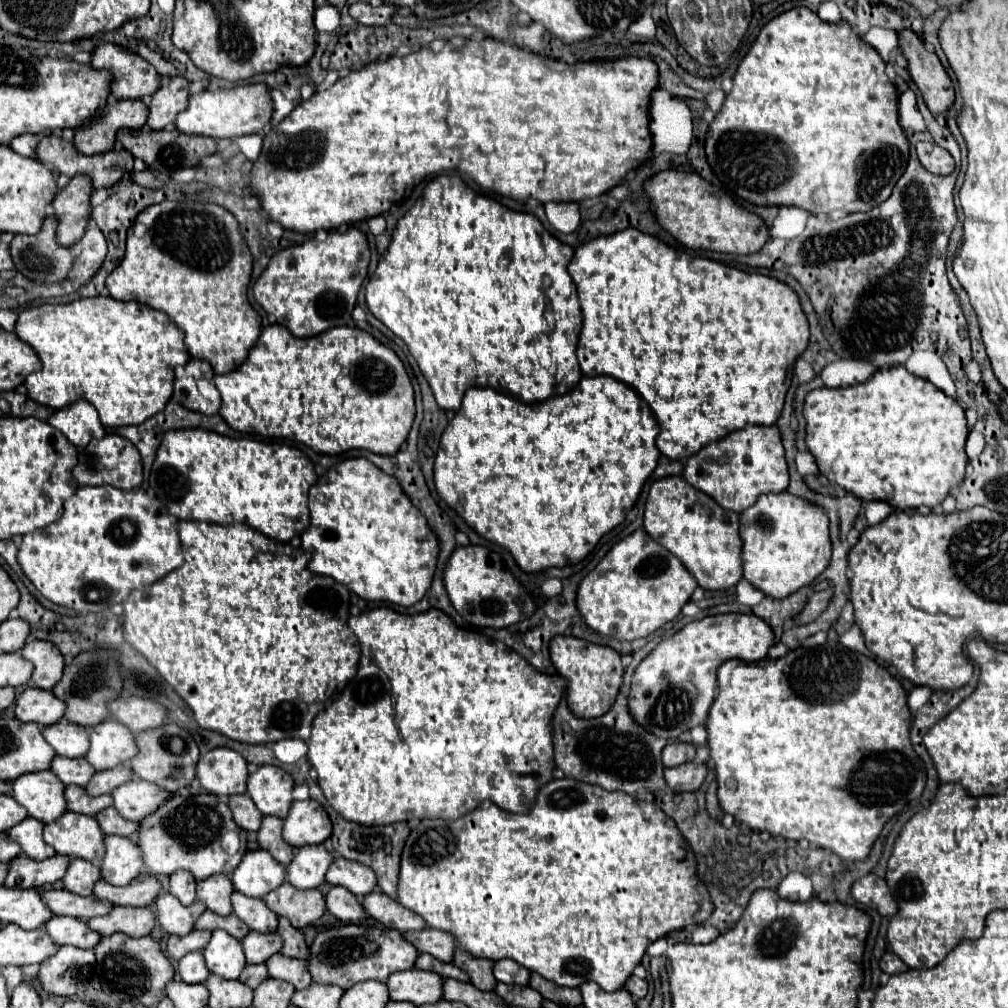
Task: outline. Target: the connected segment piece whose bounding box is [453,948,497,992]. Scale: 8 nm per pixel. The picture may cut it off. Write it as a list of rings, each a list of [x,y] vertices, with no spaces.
[[[457,948],[453,956],[453,964],[469,974],[469,982],[473,982],[475,988],[481,988],[487,992],[495,988],[497,980],[493,978],[493,960],[473,958],[469,952]]]

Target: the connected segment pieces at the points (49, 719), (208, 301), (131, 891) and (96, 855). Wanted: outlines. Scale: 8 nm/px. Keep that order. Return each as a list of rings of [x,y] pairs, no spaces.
[[[25,688],[15,700],[15,716],[21,722],[35,722],[39,726],[55,724],[65,712],[65,704],[49,690]]]
[[[159,202],[159,204],[153,204],[153,206],[145,208],[145,212],[141,212],[137,216],[137,220],[133,222],[133,226],[129,228],[125,256],[123,256],[121,264],[107,276],[107,290],[109,290],[111,298],[123,300],[123,302],[141,300],[143,304],[147,304],[147,306],[151,306],[155,310],[165,312],[185,332],[185,346],[187,346],[189,354],[193,358],[205,358],[205,360],[209,360],[215,374],[227,374],[227,372],[231,372],[231,370],[235,370],[235,368],[241,366],[241,362],[245,360],[245,356],[249,354],[249,350],[253,348],[253,344],[257,342],[259,332],[261,332],[261,320],[259,320],[257,312],[247,302],[247,284],[251,280],[251,268],[253,268],[251,252],[249,252],[245,240],[241,238],[239,224],[237,224],[237,220],[233,218],[231,212],[227,212],[225,208],[221,208],[217,204],[203,204],[203,202]]]
[[[149,872],[139,874],[131,884],[117,888],[107,884],[105,880],[99,880],[93,888],[93,894],[101,900],[107,900],[115,906],[149,906],[161,890],[161,884],[155,876],[149,876]]]
[[[65,812],[59,820],[43,830],[43,840],[55,848],[57,854],[69,858],[83,858],[99,864],[105,852],[103,832],[93,816]]]

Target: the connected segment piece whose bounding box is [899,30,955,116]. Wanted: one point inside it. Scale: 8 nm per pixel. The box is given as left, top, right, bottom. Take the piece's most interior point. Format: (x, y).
(923, 65)

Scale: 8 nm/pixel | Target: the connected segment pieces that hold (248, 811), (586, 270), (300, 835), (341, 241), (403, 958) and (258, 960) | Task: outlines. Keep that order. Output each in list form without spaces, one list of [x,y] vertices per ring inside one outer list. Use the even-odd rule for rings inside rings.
[[[229,796],[229,808],[233,812],[233,820],[237,822],[239,828],[243,830],[251,830],[257,832],[261,826],[261,818],[263,814],[257,812],[253,800],[249,800],[249,796]]]
[[[635,228],[621,230],[611,236],[599,236],[585,244],[581,244],[575,250],[573,260],[569,262],[569,274],[577,286],[579,302],[581,302],[581,314],[583,314],[583,328],[579,334],[577,344],[577,360],[585,376],[613,376],[625,384],[629,384],[651,408],[657,424],[659,424],[659,436],[657,436],[657,448],[663,456],[671,460],[685,460],[691,454],[699,452],[701,448],[719,442],[733,430],[741,430],[745,424],[757,424],[757,426],[773,426],[783,410],[785,394],[791,384],[793,376],[793,364],[797,356],[807,348],[809,344],[809,324],[801,310],[799,298],[795,290],[791,290],[787,284],[763,276],[763,274],[747,274],[737,268],[727,268],[719,262],[707,260],[707,258],[695,258],[685,252],[677,252],[663,242],[659,242],[653,236],[647,236]]]
[[[315,800],[293,802],[283,824],[283,840],[293,848],[317,846],[331,836],[331,830],[331,820],[321,804]]]
[[[361,230],[333,232],[327,240],[307,240],[305,244],[277,252],[265,272],[253,286],[255,302],[275,314],[279,324],[285,324],[293,336],[317,336],[327,328],[345,326],[351,320],[355,300],[369,266],[369,246]]]
[[[343,924],[319,932],[309,944],[307,968],[315,984],[333,984],[343,990],[363,980],[385,982],[393,972],[411,970],[417,950],[397,930],[381,930],[367,924]]]
[[[249,932],[241,940],[247,964],[263,964],[267,958],[277,954],[281,950],[281,936],[277,932],[273,934],[259,934],[259,932]]]

